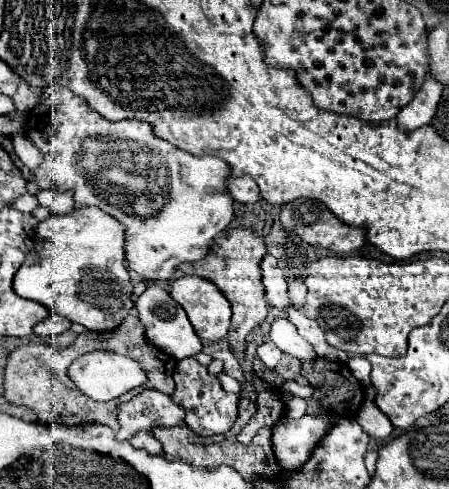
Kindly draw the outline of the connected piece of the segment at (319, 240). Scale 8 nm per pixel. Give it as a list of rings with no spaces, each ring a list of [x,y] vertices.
[[[299,198],[295,202],[289,202],[281,208],[281,224],[285,232],[293,232],[297,234],[301,240],[305,240],[307,244],[315,246],[315,248],[323,248],[323,250],[331,250],[335,254],[349,254],[355,252],[363,246],[365,242],[365,232],[363,228],[353,228],[343,224],[339,218],[335,218],[321,202],[317,200],[309,200],[309,198]]]

